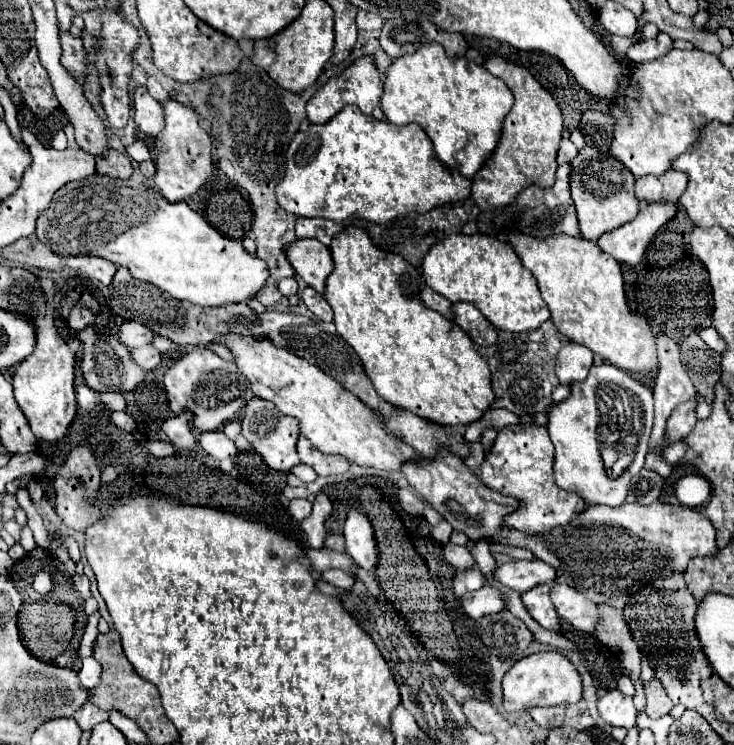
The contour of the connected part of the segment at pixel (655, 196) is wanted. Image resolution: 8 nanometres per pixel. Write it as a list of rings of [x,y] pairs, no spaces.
[[[667,170],[661,176],[643,176],[635,182],[635,196],[645,202],[677,202],[687,182],[687,174],[677,170]]]

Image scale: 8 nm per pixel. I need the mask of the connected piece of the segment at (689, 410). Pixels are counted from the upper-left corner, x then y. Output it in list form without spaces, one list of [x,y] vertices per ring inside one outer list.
[[[693,398],[691,402],[683,402],[683,404],[679,404],[673,410],[673,414],[669,416],[669,422],[667,422],[667,432],[665,432],[663,448],[673,444],[673,442],[677,442],[683,436],[687,436],[693,430],[695,422],[697,422],[695,408],[697,408],[697,398]]]

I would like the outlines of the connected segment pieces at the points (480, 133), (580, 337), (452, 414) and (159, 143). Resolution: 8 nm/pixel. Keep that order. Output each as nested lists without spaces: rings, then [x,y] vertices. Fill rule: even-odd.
[[[427,44],[421,46],[413,54],[405,54],[397,58],[385,74],[383,82],[383,98],[381,98],[381,110],[385,112],[387,120],[397,126],[405,126],[409,122],[419,124],[427,136],[431,138],[435,146],[436,156],[449,168],[459,170],[465,178],[473,178],[477,170],[487,162],[489,154],[497,148],[497,140],[501,136],[501,126],[505,116],[509,114],[513,106],[513,94],[505,86],[503,80],[493,76],[487,68],[477,64],[475,60],[467,60],[465,56],[449,58],[441,44]]]
[[[509,230],[507,240],[523,260],[523,266],[537,278],[541,296],[549,306],[551,320],[559,332],[569,340],[587,346],[621,370],[647,378],[657,376],[655,334],[643,314],[631,312],[625,298],[621,266],[615,258],[599,250],[591,240],[565,234],[539,240]]]
[[[353,226],[345,228],[333,238],[331,256],[335,260],[335,270],[327,278],[325,300],[335,312],[333,322],[337,326],[337,332],[361,358],[363,370],[373,382],[377,394],[383,400],[411,410],[421,418],[427,418],[437,424],[457,426],[481,420],[495,398],[491,388],[489,366],[477,354],[471,338],[459,326],[421,304],[421,272],[405,258],[399,258],[397,254],[387,254],[373,246],[367,232]]]
[[[177,100],[165,102],[163,110],[165,110],[165,130],[155,140],[157,172],[153,180],[169,202],[179,202],[195,194],[213,174],[217,174],[213,160],[213,142],[199,126],[195,110],[179,104]]]

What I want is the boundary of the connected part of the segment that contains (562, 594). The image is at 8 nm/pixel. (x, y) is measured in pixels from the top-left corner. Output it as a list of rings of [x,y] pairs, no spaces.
[[[565,584],[553,586],[551,602],[555,604],[557,614],[563,620],[567,620],[573,628],[595,636],[597,622],[599,622],[599,610],[595,602],[583,598],[583,594],[579,594],[575,588],[565,586]]]

